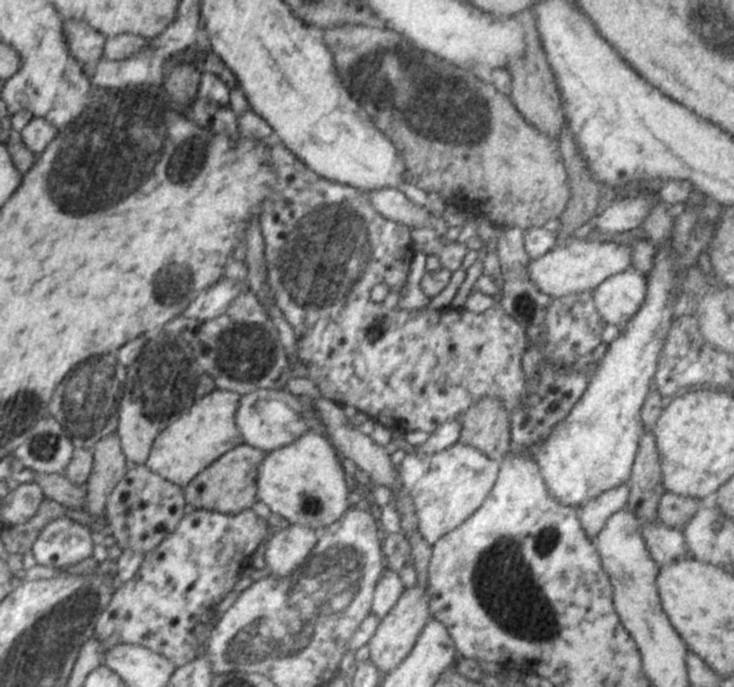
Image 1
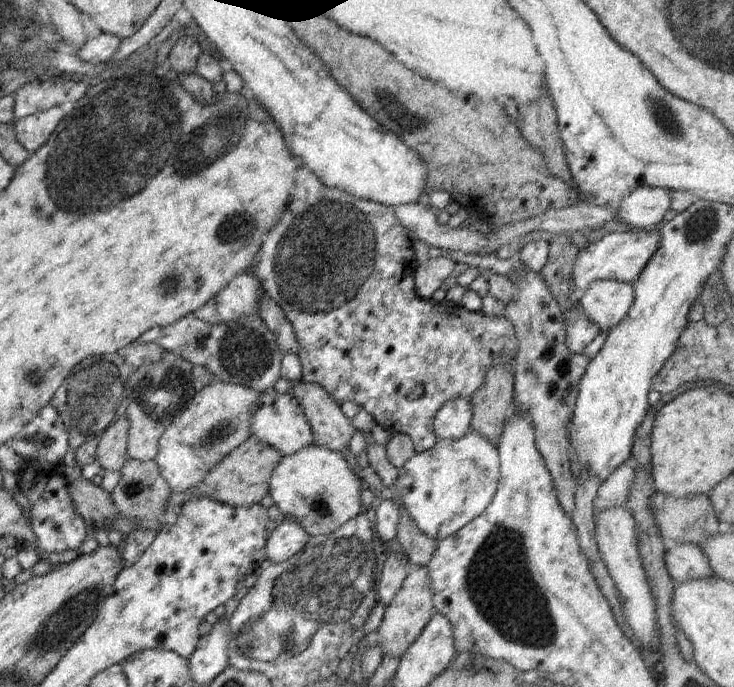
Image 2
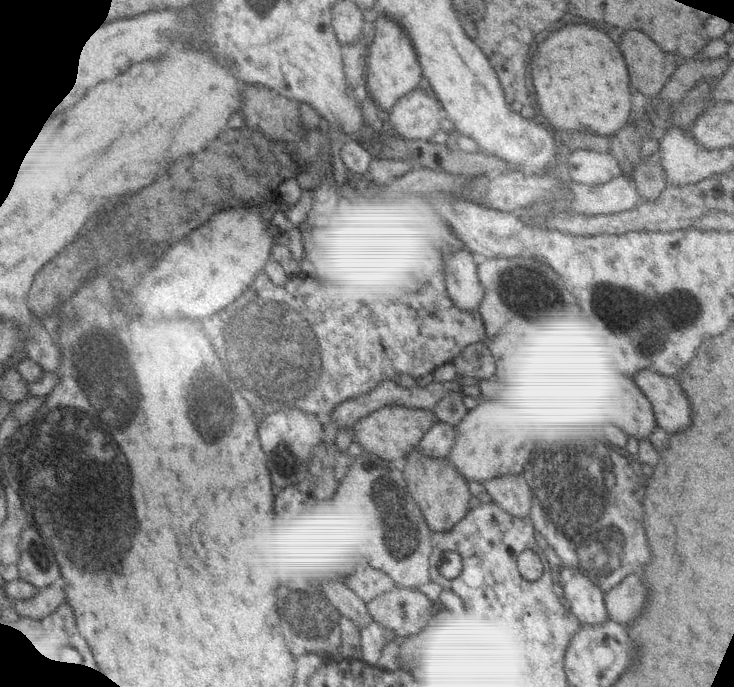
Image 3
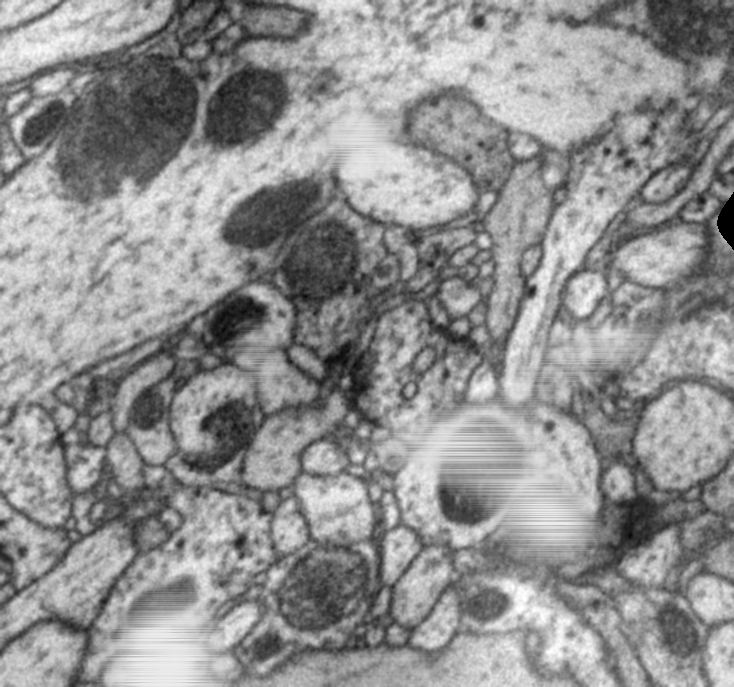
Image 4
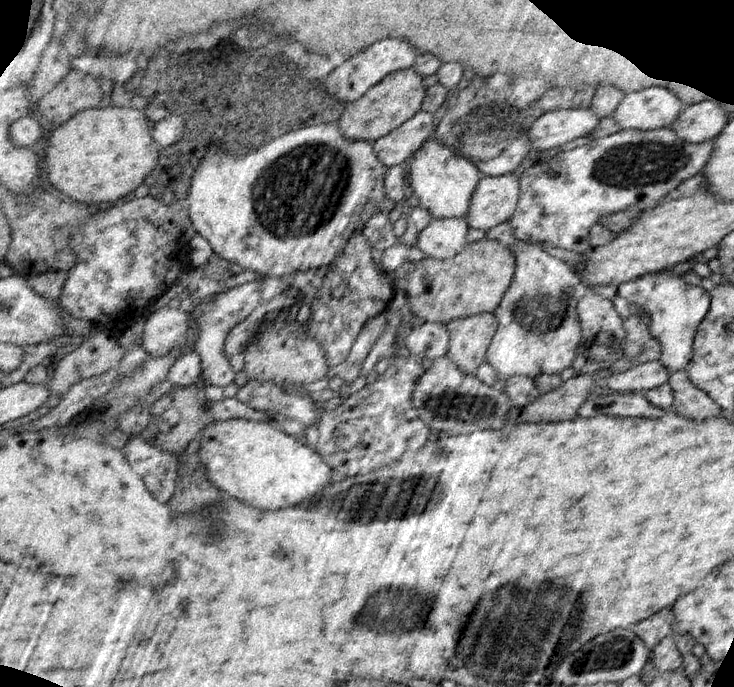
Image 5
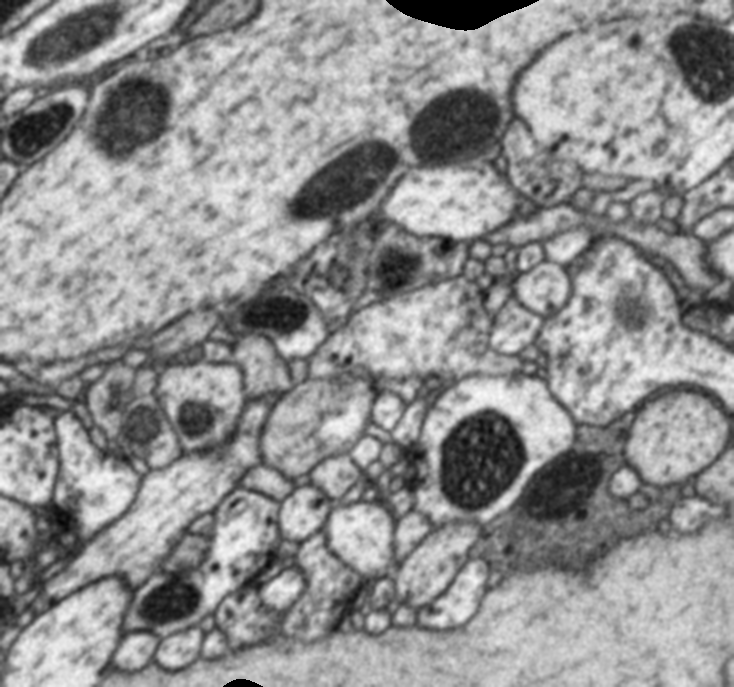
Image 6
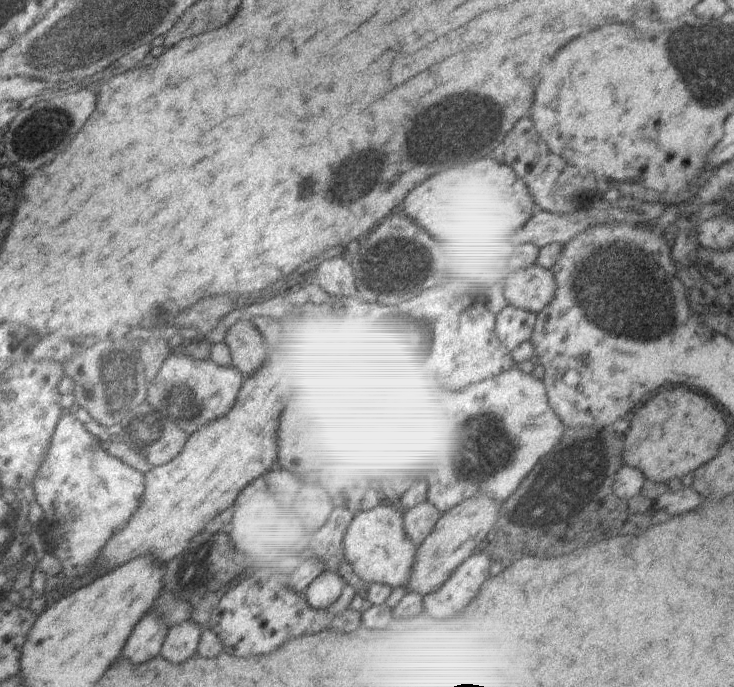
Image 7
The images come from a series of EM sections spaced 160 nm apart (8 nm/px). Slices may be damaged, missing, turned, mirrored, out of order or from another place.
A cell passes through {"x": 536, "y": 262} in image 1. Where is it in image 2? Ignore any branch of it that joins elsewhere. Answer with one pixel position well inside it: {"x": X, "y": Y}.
{"x": 622, "y": 256}

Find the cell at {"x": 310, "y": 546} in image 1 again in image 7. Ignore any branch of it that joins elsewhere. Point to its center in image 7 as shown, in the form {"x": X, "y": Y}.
{"x": 313, "y": 506}

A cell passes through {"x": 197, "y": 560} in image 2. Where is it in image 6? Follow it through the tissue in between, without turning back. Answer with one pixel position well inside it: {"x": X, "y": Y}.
{"x": 246, "y": 537}

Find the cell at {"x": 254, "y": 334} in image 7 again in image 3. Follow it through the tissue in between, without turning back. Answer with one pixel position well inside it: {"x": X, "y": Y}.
{"x": 389, "y": 433}

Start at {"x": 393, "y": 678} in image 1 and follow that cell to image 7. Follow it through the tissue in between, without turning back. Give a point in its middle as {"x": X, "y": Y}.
{"x": 458, "y": 591}

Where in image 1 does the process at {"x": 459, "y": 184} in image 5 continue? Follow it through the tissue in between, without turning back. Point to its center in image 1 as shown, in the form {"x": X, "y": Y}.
{"x": 306, "y": 483}

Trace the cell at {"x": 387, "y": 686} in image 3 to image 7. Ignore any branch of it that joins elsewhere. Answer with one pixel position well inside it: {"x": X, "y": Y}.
{"x": 23, "y": 412}

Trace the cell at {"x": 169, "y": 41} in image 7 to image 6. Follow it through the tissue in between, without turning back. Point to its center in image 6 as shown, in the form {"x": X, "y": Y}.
{"x": 236, "y": 8}

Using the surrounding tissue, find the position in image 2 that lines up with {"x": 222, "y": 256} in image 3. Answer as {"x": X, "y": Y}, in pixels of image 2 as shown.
{"x": 390, "y": 176}

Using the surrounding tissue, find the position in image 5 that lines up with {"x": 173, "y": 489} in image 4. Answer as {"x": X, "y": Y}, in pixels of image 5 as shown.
{"x": 598, "y": 269}

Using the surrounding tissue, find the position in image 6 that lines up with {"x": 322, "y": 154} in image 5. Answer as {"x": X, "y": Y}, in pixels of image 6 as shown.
{"x": 471, "y": 508}

